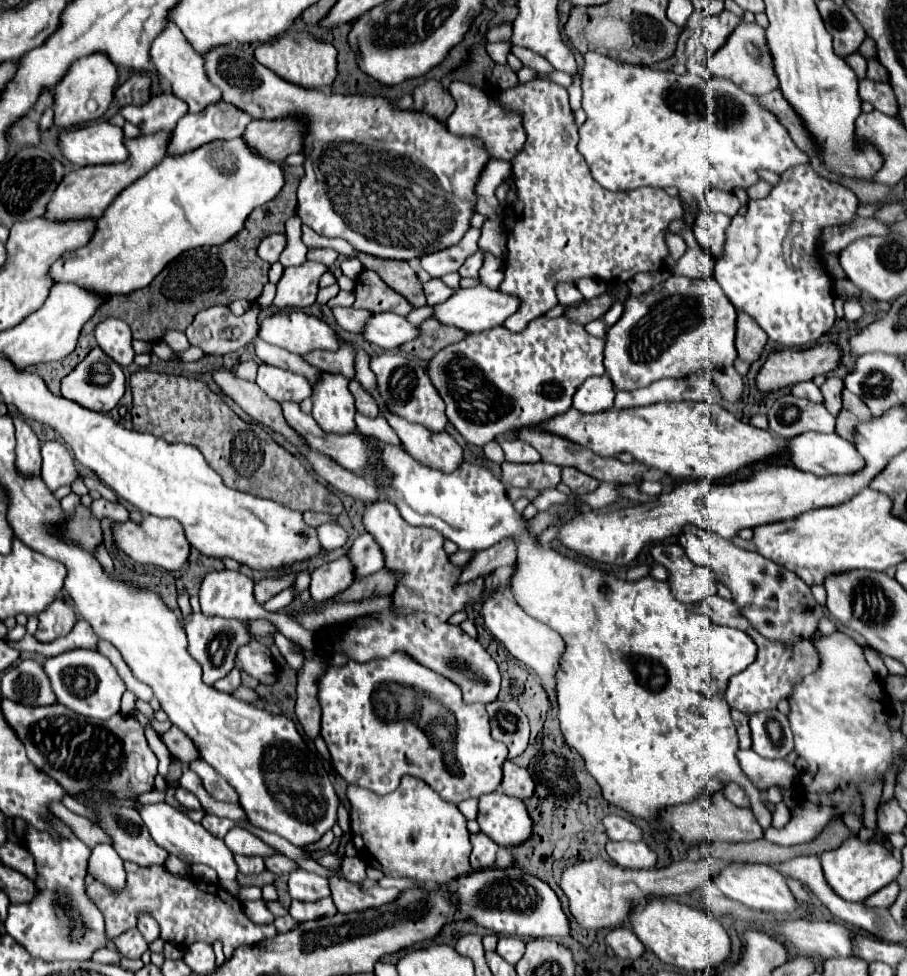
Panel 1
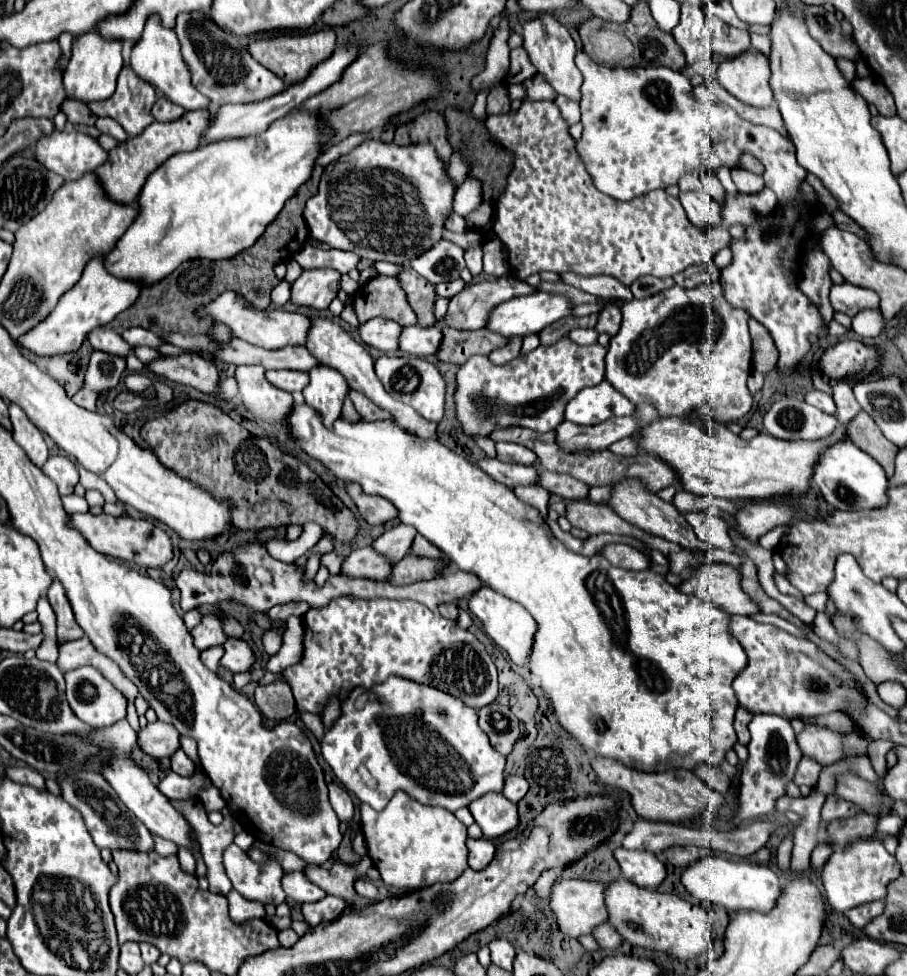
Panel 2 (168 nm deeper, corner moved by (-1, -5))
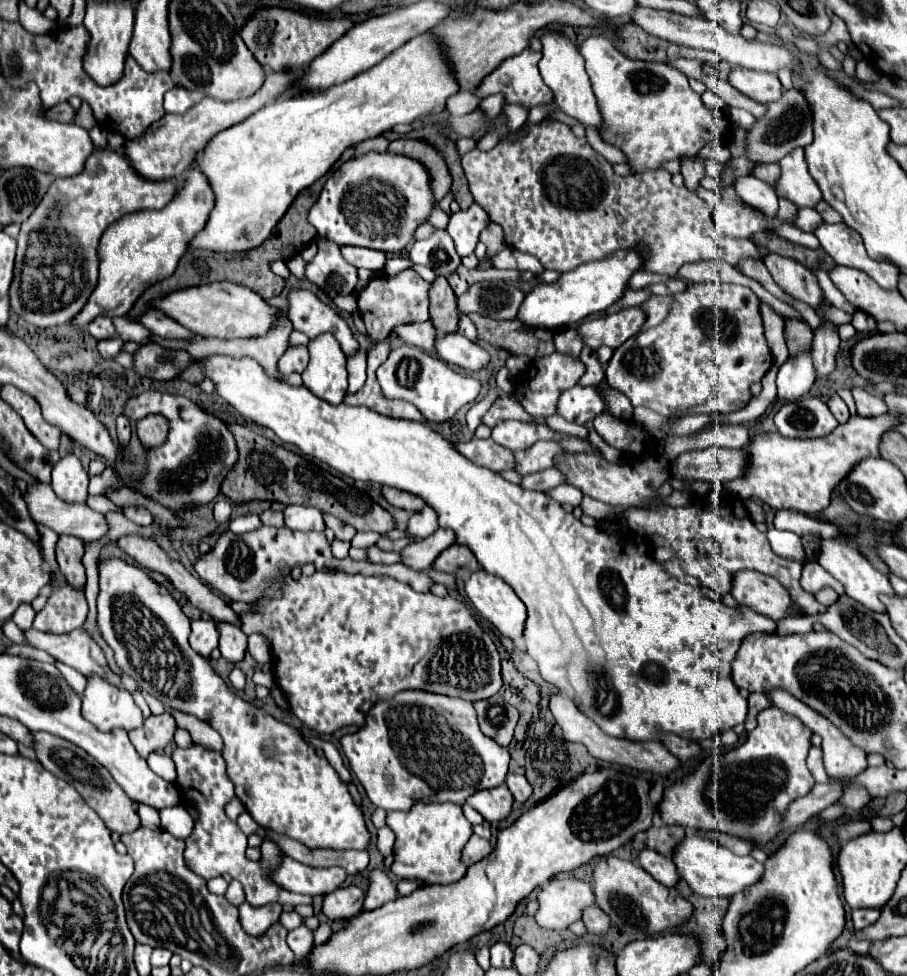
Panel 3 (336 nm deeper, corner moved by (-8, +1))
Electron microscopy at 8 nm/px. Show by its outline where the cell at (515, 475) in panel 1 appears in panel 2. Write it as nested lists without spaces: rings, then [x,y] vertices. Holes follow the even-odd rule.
[[[482,459],[478,467],[482,467],[482,471],[486,471],[492,479],[504,483],[510,489],[518,485],[534,485],[538,481],[538,473],[532,465],[528,467],[528,465],[502,463],[498,459]]]

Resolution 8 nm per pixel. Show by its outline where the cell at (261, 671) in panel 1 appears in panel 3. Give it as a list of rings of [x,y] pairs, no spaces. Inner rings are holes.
[[[225,621],[217,623],[217,629],[219,629],[219,651],[221,651],[221,655],[231,663],[241,661],[245,655],[245,649],[247,649],[245,633],[237,625],[225,623]]]

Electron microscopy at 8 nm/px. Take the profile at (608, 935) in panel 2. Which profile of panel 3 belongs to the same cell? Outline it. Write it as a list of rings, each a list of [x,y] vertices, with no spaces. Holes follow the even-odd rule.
[[[591,905],[591,907],[583,909],[583,917],[581,917],[581,921],[585,923],[585,927],[587,927],[589,933],[597,933],[597,935],[607,933],[609,927],[611,927],[609,917],[607,917],[597,905]]]

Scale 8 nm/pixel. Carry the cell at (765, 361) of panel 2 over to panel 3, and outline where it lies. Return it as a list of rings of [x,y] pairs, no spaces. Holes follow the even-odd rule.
[[[787,319],[785,321],[785,339],[789,347],[789,357],[795,357],[801,351],[811,351],[813,329],[803,319]]]

